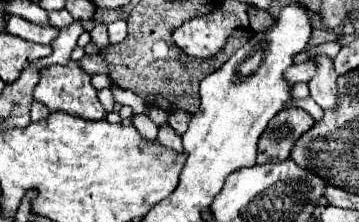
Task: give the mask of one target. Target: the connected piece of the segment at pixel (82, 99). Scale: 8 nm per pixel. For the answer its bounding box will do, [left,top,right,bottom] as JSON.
[34,60,104,120]

